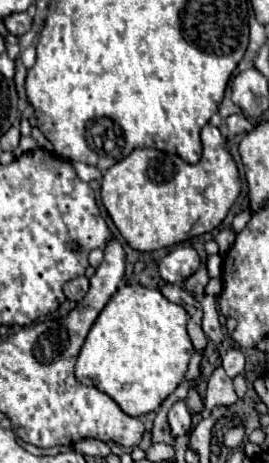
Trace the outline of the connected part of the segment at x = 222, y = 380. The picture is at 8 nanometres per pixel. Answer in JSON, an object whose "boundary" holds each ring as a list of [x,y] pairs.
{"boundary":[[[216,368],[214,374],[208,378],[204,412],[192,416],[191,429],[194,429],[204,416],[208,416],[214,406],[232,406],[232,404],[236,404],[236,400],[238,400],[238,396],[234,392],[232,378],[226,376],[226,372],[222,368]]]}

